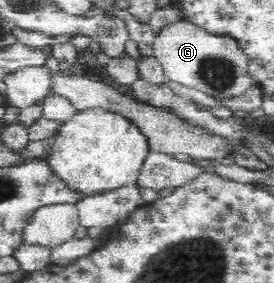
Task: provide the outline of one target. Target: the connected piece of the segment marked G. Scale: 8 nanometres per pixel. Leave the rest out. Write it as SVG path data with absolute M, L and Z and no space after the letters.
M189 20L166 25L153 41L153 56L160 62L165 78L208 93L219 102L246 93L253 79L249 72L252 62L237 39L226 34L212 34Z

